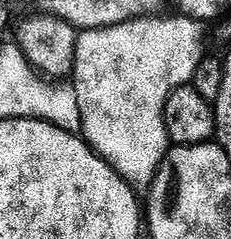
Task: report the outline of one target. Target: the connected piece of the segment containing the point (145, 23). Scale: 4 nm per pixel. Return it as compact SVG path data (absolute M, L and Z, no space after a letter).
M147 16L108 28L81 31L74 53L72 85L76 100L80 100L81 137L135 188L149 187L171 149L170 133L166 131L166 105L174 90L193 83L196 68L204 57L202 41L206 38L206 30L199 19L162 17Z

